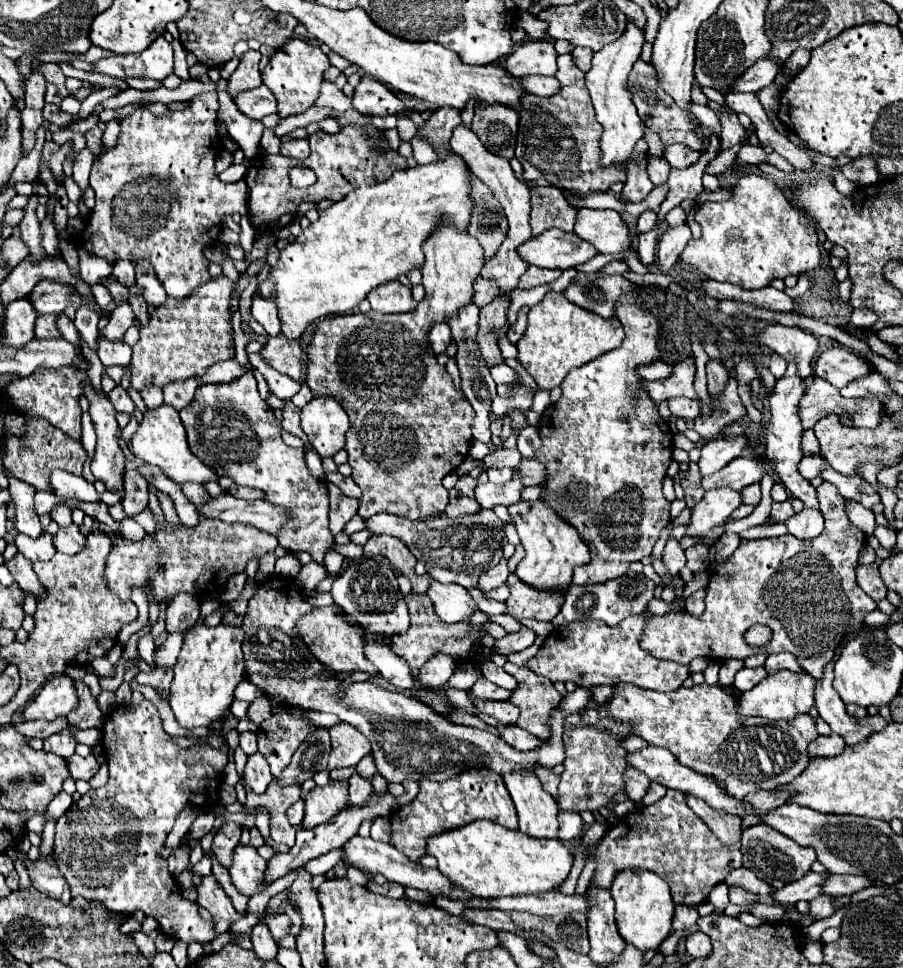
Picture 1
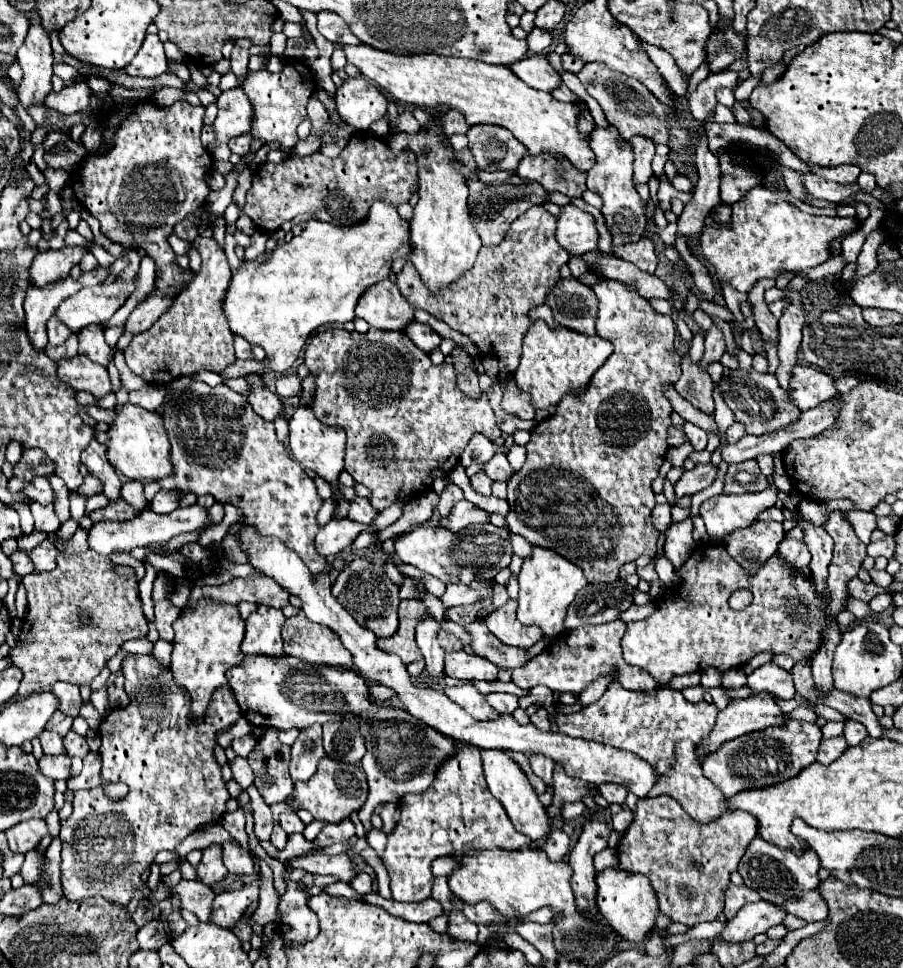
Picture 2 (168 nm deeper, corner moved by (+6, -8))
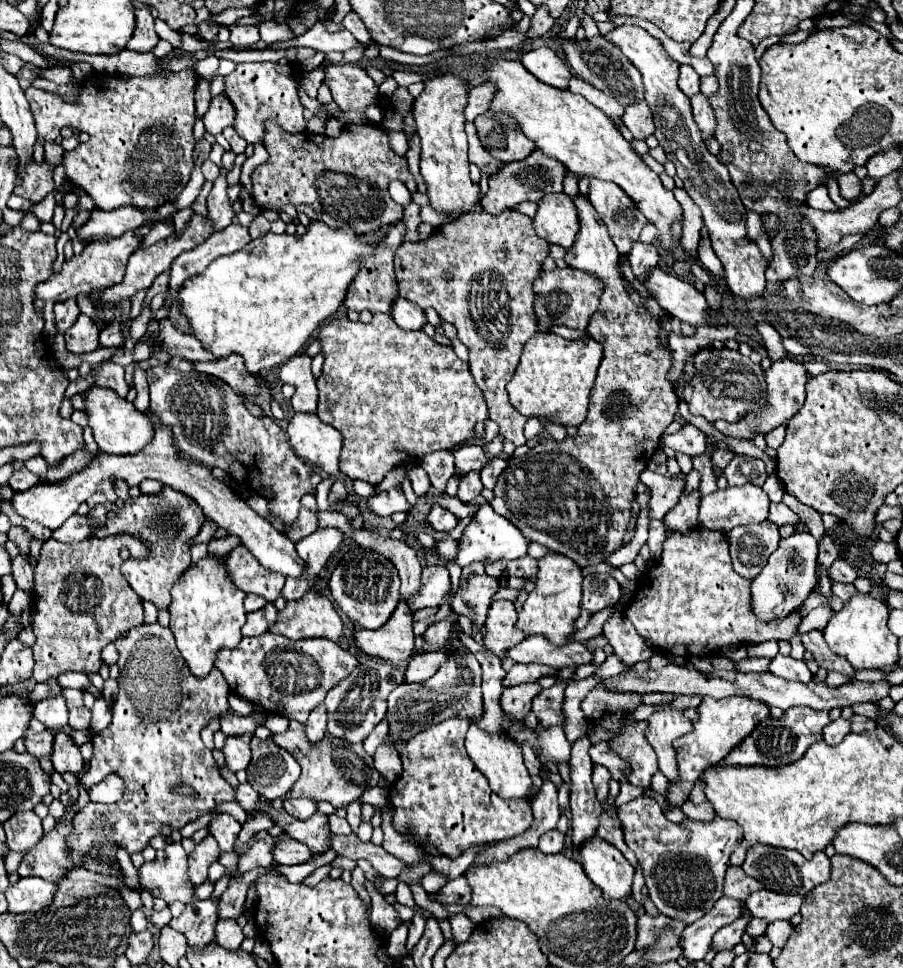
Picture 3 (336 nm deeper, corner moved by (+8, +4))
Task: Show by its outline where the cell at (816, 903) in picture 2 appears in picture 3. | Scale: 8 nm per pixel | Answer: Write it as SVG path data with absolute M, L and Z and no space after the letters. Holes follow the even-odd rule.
M758 890L748 896L746 906L752 916L766 920L768 924L774 920L790 920L800 912L806 896L798 894L778 894L772 890Z

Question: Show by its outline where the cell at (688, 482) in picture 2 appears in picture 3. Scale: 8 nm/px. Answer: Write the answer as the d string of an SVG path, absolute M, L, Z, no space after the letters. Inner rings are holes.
M644 470L640 476L640 482L644 482L650 488L650 518L662 520L664 514L674 508L678 502L684 486L686 486L686 474L678 478L668 478L662 474L654 474L652 470Z

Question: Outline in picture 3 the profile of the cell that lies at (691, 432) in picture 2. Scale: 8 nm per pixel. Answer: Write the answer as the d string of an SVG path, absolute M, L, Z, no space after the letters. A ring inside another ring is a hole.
M684 424L676 434L664 436L662 444L676 452L684 452L688 456L698 456L698 454L704 454L704 450L706 450L706 434L700 432L692 424Z

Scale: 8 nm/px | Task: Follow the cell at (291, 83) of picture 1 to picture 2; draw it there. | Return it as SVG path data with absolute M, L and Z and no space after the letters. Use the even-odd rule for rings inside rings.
M284 64L284 70L272 74L268 70L250 72L246 84L242 84L244 94L252 104L252 138L260 140L260 144L280 144L282 152L290 152L298 144L296 128L306 118L306 102L316 90L316 82L306 64Z

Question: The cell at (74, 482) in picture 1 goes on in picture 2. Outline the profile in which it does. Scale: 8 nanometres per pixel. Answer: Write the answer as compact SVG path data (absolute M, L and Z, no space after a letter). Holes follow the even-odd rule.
M36 476L32 482L24 484L24 488L20 492L26 494L32 502L40 502L40 504L52 504L54 502L54 492L48 484L48 478L42 478L42 476Z

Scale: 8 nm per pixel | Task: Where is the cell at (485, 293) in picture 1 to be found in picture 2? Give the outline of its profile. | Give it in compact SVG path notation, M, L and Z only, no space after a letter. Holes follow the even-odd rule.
M536 206L510 224L504 240L498 246L482 246L474 268L442 290L430 292L410 260L406 260L396 280L400 292L406 296L412 308L430 312L432 316L444 320L452 330L466 334L478 346L486 376L490 376L494 382L486 394L496 412L498 428L506 434L534 428L534 420L526 422L514 414L504 412L500 402L508 380L518 370L522 340L532 326L528 312L538 304L544 304L546 294L560 280L560 266L568 262L568 254L560 248L560 244L556 244L554 230L556 218L548 214L544 206Z

